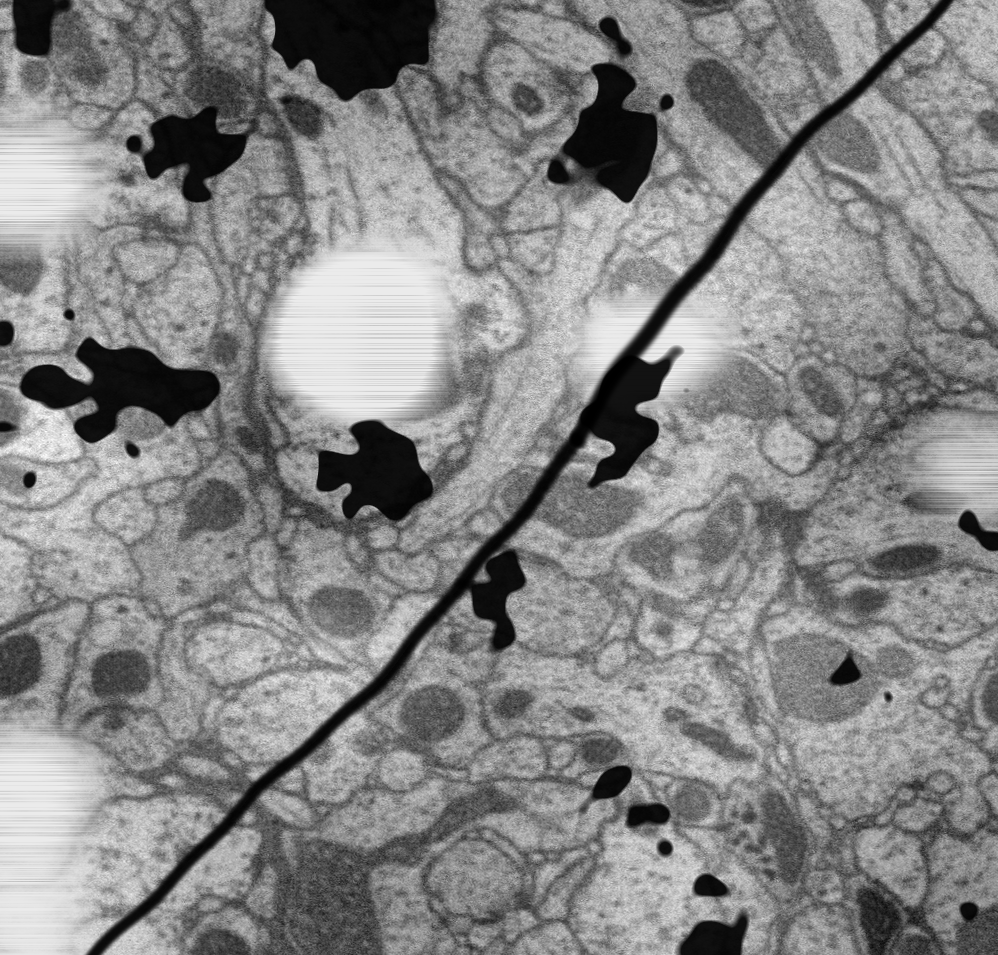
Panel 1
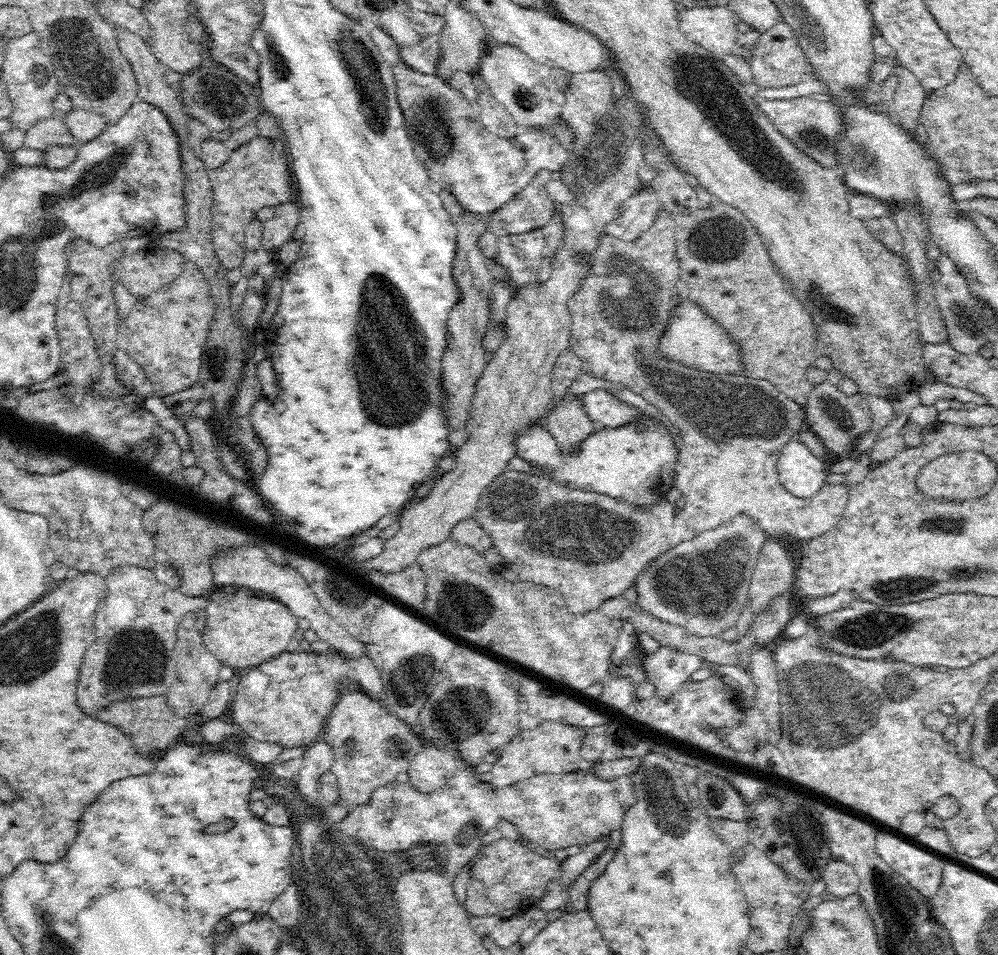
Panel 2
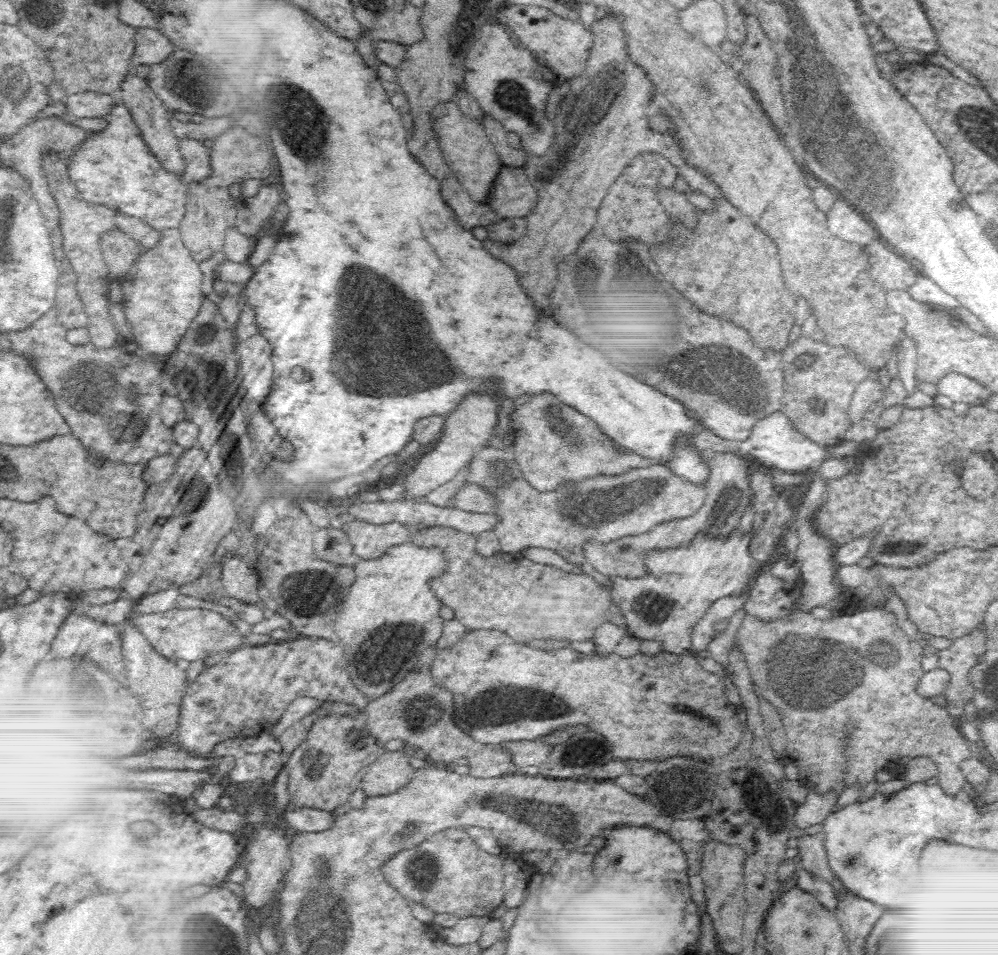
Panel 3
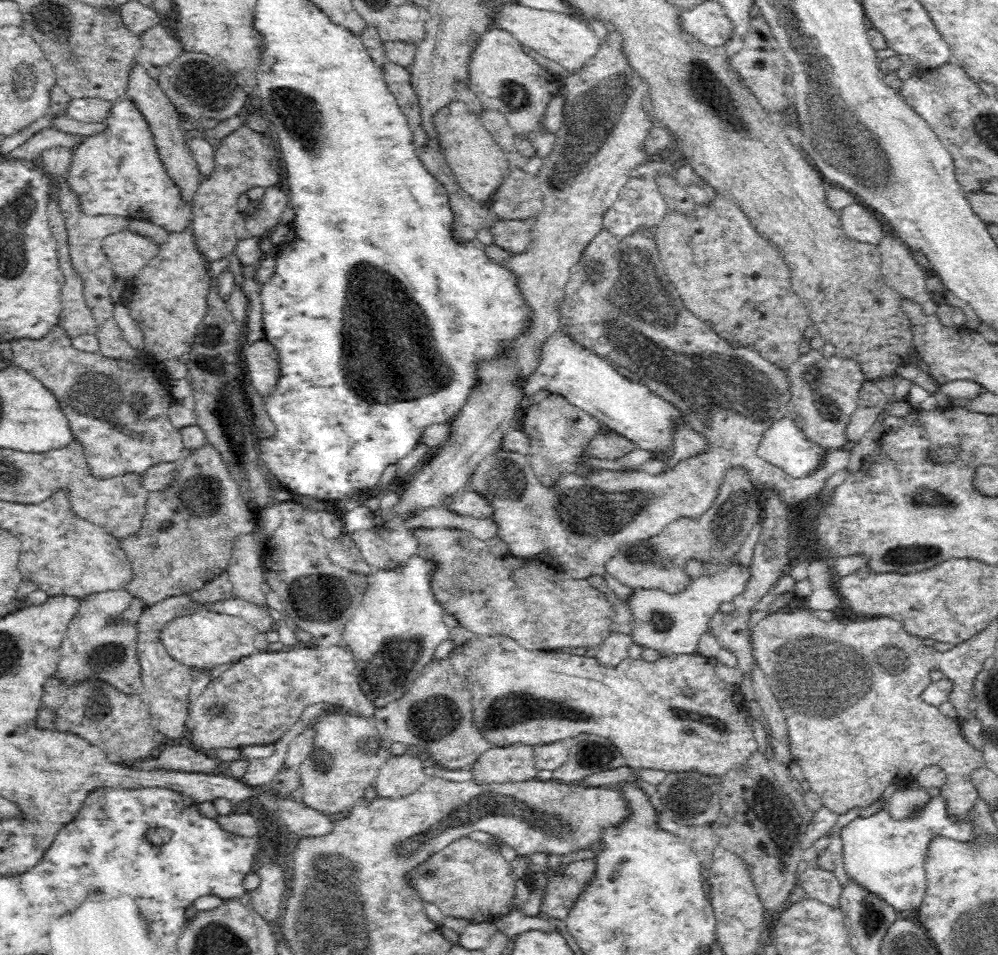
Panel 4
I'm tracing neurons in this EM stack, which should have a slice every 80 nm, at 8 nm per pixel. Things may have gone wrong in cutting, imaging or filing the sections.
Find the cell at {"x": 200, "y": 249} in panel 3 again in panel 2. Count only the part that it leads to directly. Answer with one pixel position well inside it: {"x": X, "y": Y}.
{"x": 256, "y": 175}

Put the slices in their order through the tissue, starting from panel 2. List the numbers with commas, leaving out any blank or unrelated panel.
2, 1, 4, 3

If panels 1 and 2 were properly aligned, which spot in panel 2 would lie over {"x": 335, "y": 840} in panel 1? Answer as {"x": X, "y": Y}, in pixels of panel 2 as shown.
{"x": 351, "y": 837}

